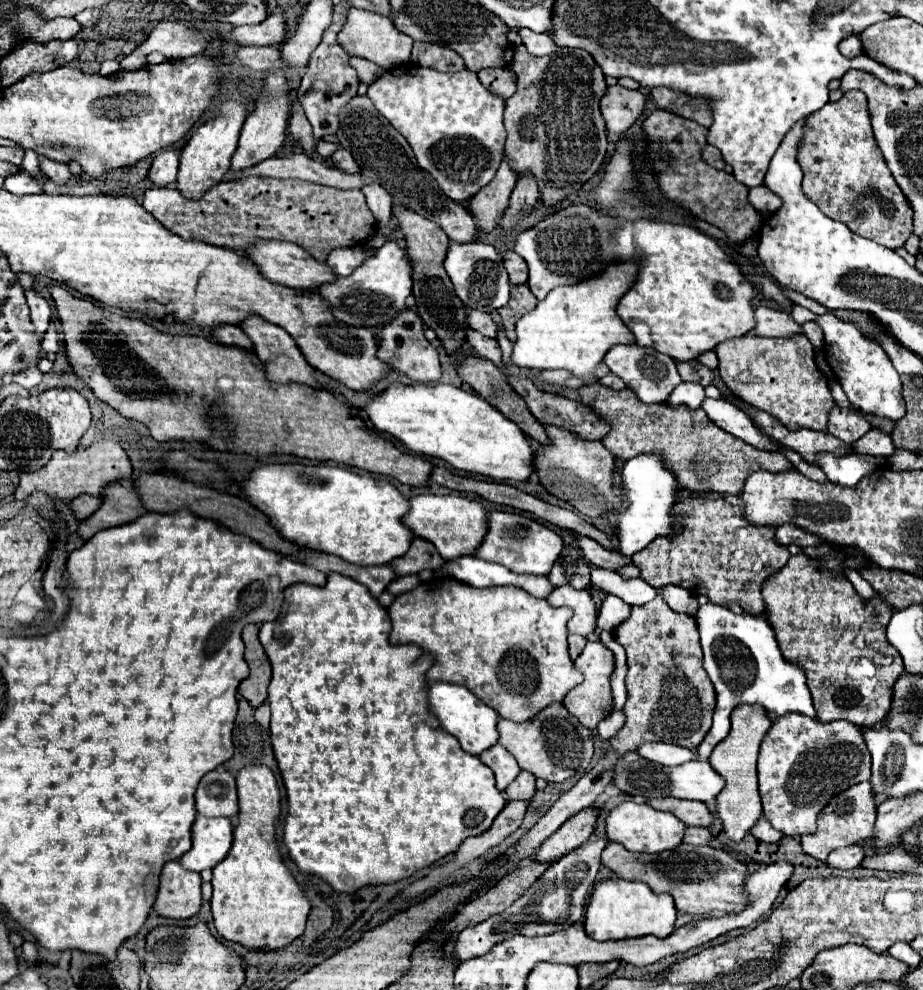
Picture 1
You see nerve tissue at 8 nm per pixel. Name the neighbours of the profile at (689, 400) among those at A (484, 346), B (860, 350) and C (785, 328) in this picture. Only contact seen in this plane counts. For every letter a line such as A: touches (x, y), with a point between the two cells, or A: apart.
A: apart
B: apart
C: apart

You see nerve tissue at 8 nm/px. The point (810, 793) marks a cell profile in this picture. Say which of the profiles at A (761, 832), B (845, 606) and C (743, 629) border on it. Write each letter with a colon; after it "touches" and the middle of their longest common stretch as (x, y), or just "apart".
A: touches (772, 826)
B: touches (837, 719)
C: touches (796, 712)

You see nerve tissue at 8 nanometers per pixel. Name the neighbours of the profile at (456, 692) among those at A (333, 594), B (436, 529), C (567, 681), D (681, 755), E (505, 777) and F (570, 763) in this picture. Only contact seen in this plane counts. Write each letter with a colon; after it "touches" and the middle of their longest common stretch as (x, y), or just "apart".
A: touches (444, 729)
B: apart
C: touches (471, 693)
D: apart
E: touches (487, 749)
F: touches (497, 730)

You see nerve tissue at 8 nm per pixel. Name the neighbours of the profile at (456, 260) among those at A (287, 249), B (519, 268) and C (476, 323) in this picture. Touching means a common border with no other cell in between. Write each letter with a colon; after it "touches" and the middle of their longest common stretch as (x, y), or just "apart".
A: apart
B: touches (506, 270)
C: touches (481, 311)

